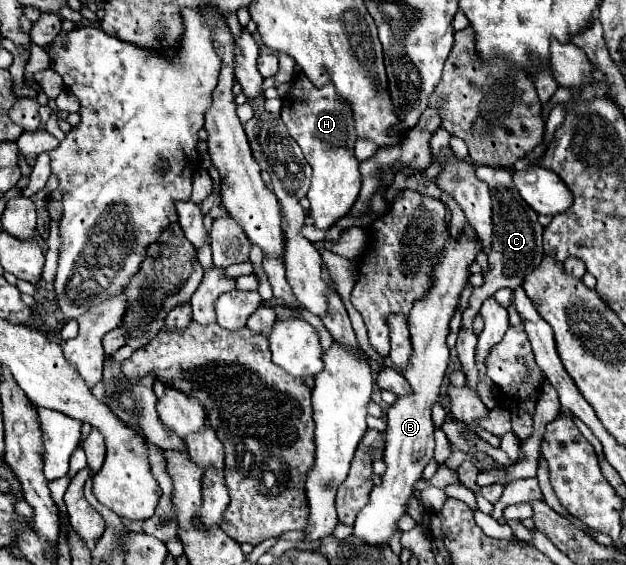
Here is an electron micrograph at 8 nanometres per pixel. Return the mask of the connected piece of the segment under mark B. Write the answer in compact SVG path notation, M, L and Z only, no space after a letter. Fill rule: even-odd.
M459 233L459 237L449 235L445 249L441 251L439 263L433 267L433 281L429 291L423 299L417 299L413 303L413 311L409 313L413 353L409 357L409 367L405 367L401 373L411 385L411 395L397 397L397 401L387 411L387 447L383 455L387 471L383 475L383 485L373 489L369 505L359 511L353 525L353 533L365 537L365 541L369 541L371 545L387 543L391 533L397 531L397 521L405 515L407 501L413 495L413 485L421 479L425 465L433 457L435 427L431 421L431 407L439 399L439 391L449 365L449 347L445 343L449 333L449 321L459 307L461 293L469 283L469 265L475 261L479 251L483 251L479 237L469 237L467 233Z

